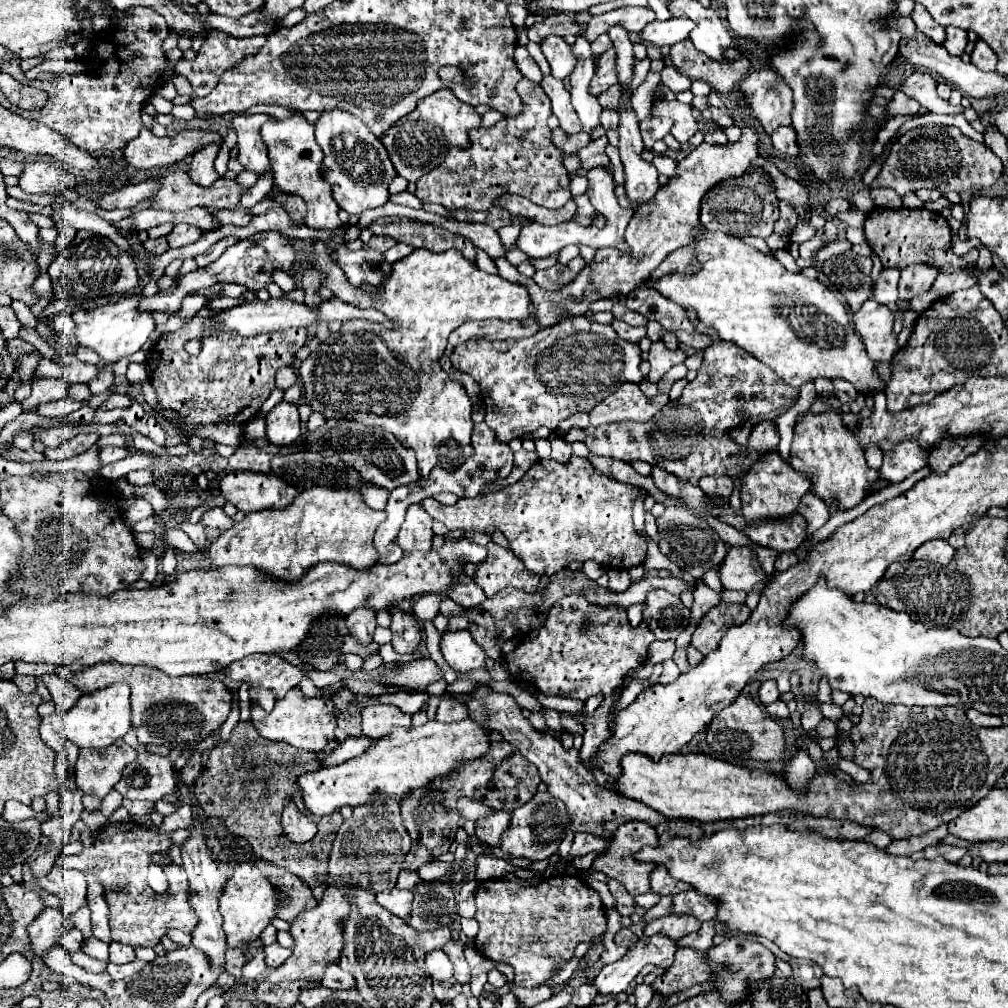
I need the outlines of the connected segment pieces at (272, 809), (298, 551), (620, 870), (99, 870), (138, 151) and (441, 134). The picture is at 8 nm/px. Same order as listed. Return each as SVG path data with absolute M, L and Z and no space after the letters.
M247 720L247 722L237 722L229 740L219 742L207 754L205 766L193 784L193 794L195 794L197 802L203 806L203 812L205 812L205 826L203 828L205 828L207 846L219 864L241 864L241 862L249 862L251 858L269 860L281 868L287 868L293 874L299 874L299 878L303 882L307 882L307 886L313 890L315 900L321 900L321 896L325 892L325 882L327 882L327 858L329 858L331 844L335 840L335 834L337 834L343 818L339 812L335 812L323 820L315 820L317 834L309 842L295 844L295 842L287 840L283 836L281 810L283 810L285 794L295 792L293 790L295 778L297 778L297 774L293 772L293 746L265 740L263 736L257 734L251 720Z
M311 486L309 490L301 490L293 504L283 510L245 514L239 524L225 530L209 546L211 566L253 564L259 570L283 580L301 578L311 564L325 560L335 560L339 564L365 570L377 564L379 556L373 546L373 536L383 520L385 512L369 508L363 496L355 490Z
M635 820L627 822L627 824L621 824L615 830L609 848L595 858L595 862L593 862L591 868L595 872L605 874L607 878L613 878L613 880L621 882L631 896L645 894L645 892L649 892L649 872L653 870L655 864L645 864L645 862L637 862L635 860L635 852L643 846L643 842L657 842L657 832L655 832L653 826L649 826L645 822L635 822Z
M137 822L108 823L93 842L93 848L83 848L81 854L56 858L55 865L75 868L81 872L91 872L97 876L105 890L105 900L109 908L109 928L111 938L129 946L149 946L155 948L171 928L179 928L191 934L199 924L199 918L191 906L189 884L183 868L169 864L163 872L169 876L169 888L165 894L157 894L147 884L147 868L153 854L169 856L171 844L185 844L189 838L187 830L173 830L169 834L155 834Z
M143 128L139 136L125 146L123 154L125 162L133 168L151 170L157 166L177 164L209 144L221 146L223 136L219 132L209 130L183 130L175 138L157 138L151 134L151 130Z
M443 88L433 96L423 98L411 114L389 128L381 142L389 150L389 158L393 160L397 174L409 182L417 182L425 172L433 170L451 148L469 148L469 130L479 126L481 116L475 112L475 108L461 104L461 100L457 100L449 88Z

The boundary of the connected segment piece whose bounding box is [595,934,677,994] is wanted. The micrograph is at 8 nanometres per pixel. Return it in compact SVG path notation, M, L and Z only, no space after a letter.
M643 936L621 960L603 966L603 970L595 978L595 986L601 994L625 992L643 966L653 964L663 970L669 968L673 964L675 950L675 942L667 936Z

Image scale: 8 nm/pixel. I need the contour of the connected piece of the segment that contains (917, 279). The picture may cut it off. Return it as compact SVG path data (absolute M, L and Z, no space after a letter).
M911 264L901 272L899 280L899 296L911 300L917 292L925 292L925 288L931 288L935 278L939 274L937 266L931 264Z

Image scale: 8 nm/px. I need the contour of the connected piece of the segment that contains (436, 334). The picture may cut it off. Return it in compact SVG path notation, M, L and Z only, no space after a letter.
M415 250L407 256L407 260L393 264L393 276L385 280L385 288L381 288L375 302L389 302L381 304L379 310L391 320L397 320L401 328L387 330L381 328L381 324L373 324L369 320L345 322L339 330L341 340L335 340L331 346L323 344L323 356L317 356L315 388L307 390L305 400L315 410L321 410L325 418L351 418L393 432L407 448L415 452L421 476L427 476L435 466L453 470L473 456L473 406L465 388L459 382L451 382L447 372L443 372L439 366L447 338L457 326L469 320L525 320L531 314L533 300L523 284L507 282L501 280L501 276L479 270L477 264L467 260L457 250L447 250L441 254L431 250Z

